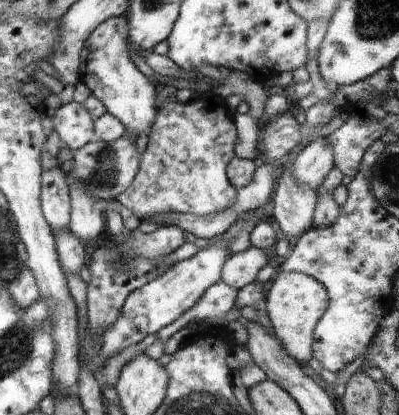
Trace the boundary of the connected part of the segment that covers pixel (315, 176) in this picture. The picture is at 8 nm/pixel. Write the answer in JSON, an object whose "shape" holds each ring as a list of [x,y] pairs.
{"shape":[[[329,136],[316,137],[307,143],[292,162],[292,177],[315,192],[329,171],[335,166],[335,158]]]}

